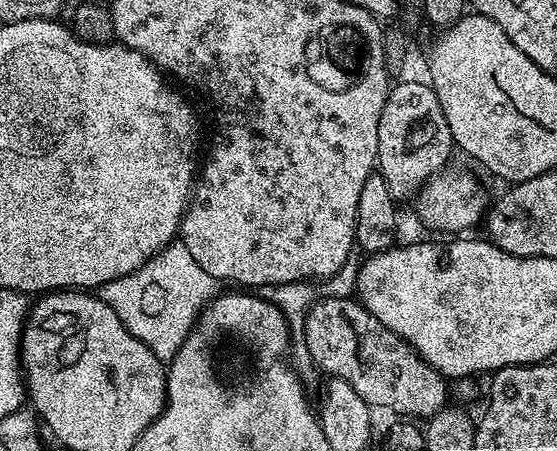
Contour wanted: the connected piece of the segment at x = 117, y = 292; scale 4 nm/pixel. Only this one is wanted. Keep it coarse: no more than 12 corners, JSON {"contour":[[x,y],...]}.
{"contour":[[178,239],[98,296],[165,363],[217,293]]}

